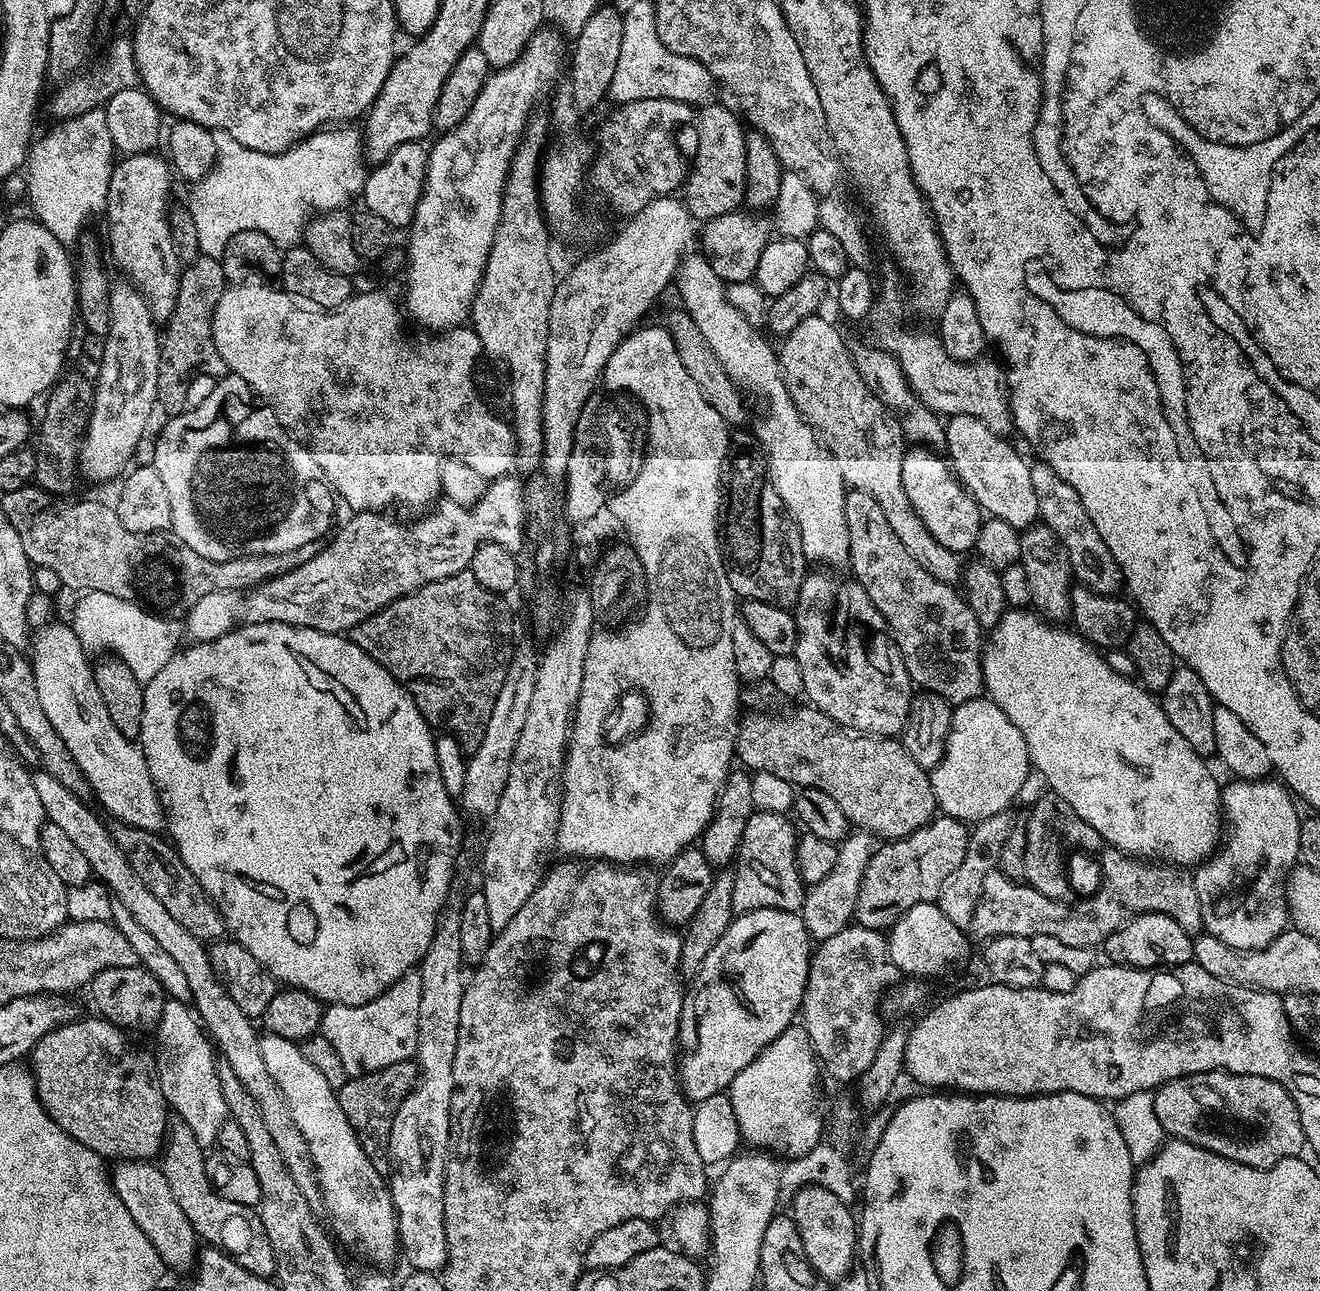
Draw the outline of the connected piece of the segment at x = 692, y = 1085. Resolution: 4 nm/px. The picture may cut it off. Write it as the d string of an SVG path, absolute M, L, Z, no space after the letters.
M767 908L766 910L741 912L733 919L731 926L726 930L726 934L722 934L722 938L716 940L714 950L710 950L710 954L706 954L706 962L702 962L702 966L696 971L695 976L691 977L684 993L684 1005L682 1006L682 1018L680 1019L680 1042L678 1045L678 1075L680 1086L689 1101L699 1102L711 1096L721 1095L734 1082L737 1074L746 1070L746 1066L750 1066L750 1062L754 1062L754 1058L758 1058L761 1050L770 1046L770 1042L774 1042L774 1038L778 1038L778 1034L782 1034L787 1028L793 1027L795 1020L792 1019L795 1016L797 1019L804 1002L804 991L808 981L808 963L812 961L813 951L814 941L804 928L803 915L778 910L777 908Z

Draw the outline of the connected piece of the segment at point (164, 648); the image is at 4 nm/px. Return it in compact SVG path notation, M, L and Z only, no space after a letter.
M85 592L79 599L70 617L78 642L82 642L89 653L111 654L115 659L126 662L126 666L134 670L134 678L142 682L152 680L181 647L182 624L179 619L159 615L135 600L114 598L113 592Z

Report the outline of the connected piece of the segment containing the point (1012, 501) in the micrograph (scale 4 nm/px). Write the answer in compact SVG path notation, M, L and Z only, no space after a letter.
M954 416L947 421L946 456L961 484L989 517L1010 522L1010 526L1025 530L1040 520L1038 494L1030 482L1030 464L1008 445L1005 437L994 434L978 418Z

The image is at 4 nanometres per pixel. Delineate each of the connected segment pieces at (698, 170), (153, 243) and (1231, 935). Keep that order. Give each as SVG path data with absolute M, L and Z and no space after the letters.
M708 102L699 109L700 145L696 148L696 161L691 161L690 171L682 185L682 199L688 212L700 222L735 212L744 203L746 182L746 135L741 117L717 102Z
M155 151L143 152L137 156L124 156L112 165L110 190L108 191L108 248L112 251L112 260L125 272L127 279L139 288L140 293L152 311L152 318L157 322L167 322L176 305L182 265L175 253L174 240L171 238L169 224L170 207L168 195L172 192L174 173L169 161L163 155L156 156Z
M1236 778L1231 782L1233 784L1225 783L1222 788L1222 820L1226 825L1226 835L1223 837L1222 843L1217 847L1216 851L1195 869L1192 881L1194 882L1194 890L1198 890L1198 903L1202 905L1203 931L1209 936L1218 938L1226 946L1236 948L1240 952L1253 952L1256 948L1268 947L1270 942L1278 939L1289 927L1290 913L1288 911L1286 877L1293 868L1297 867L1300 860L1300 822L1302 816L1301 813L1296 813L1297 801L1294 799L1293 793L1279 779L1242 780Z

